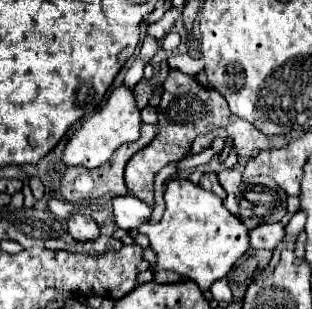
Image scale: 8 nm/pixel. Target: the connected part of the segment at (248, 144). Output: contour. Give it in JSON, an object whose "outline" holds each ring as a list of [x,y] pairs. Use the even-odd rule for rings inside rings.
{"outline":[[[179,70],[175,72],[175,76],[169,74],[169,78],[163,82],[163,96],[161,96],[161,104],[157,110],[159,110],[159,124],[157,124],[159,132],[155,134],[153,142],[149,146],[145,146],[143,150],[139,150],[139,154],[135,154],[125,166],[125,184],[127,184],[129,192],[151,206],[153,206],[153,178],[155,178],[155,174],[169,162],[181,160],[185,156],[185,152],[191,148],[193,140],[199,134],[209,132],[209,128],[211,130],[215,130],[219,126],[225,128],[235,138],[239,156],[251,156],[255,152],[287,144],[283,136],[263,136],[251,122],[245,122],[239,116],[235,116],[227,108],[227,102],[219,96],[217,90],[207,90],[203,84],[197,82],[195,76],[187,76]],[[209,122],[223,122],[223,124],[209,124]]]}

